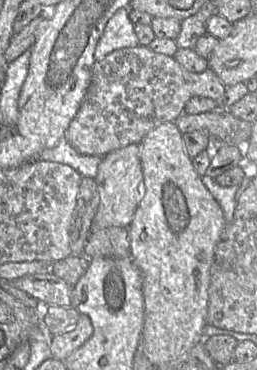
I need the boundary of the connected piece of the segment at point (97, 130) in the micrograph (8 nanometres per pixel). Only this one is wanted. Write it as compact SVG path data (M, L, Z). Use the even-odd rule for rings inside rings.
M138 45L114 50L104 59L95 61L86 95L65 130L64 137L80 154L103 157L109 152L130 144L139 144L155 127L165 122L174 122L193 96L220 101L226 86L209 67L200 73L187 71L174 57L152 51L148 46Z

